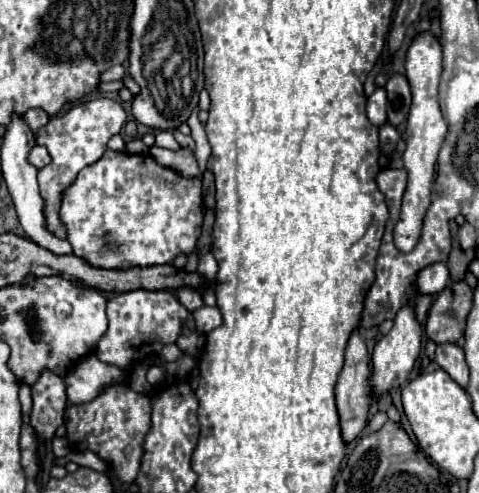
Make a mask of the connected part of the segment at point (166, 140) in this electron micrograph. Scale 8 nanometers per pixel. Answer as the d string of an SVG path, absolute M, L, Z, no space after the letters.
M157 131L155 133L155 147L167 147L167 149L179 149L179 143L175 141L171 131Z

